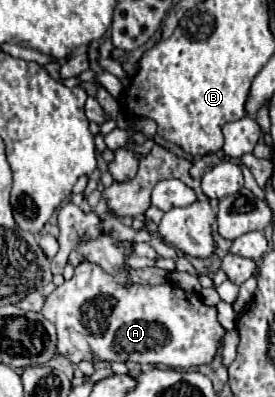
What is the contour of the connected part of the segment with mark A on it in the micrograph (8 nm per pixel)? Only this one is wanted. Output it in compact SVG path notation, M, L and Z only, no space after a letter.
M80 263L80 267L74 269L72 279L64 281L60 287L56 287L48 297L40 311L48 321L56 325L56 337L58 337L58 351L62 357L70 359L72 363L80 361L130 361L132 357L142 355L142 363L150 365L168 365L168 367L180 367L190 369L204 363L212 363L218 343L224 337L224 327L218 323L216 307L208 307L200 301L198 293L186 293L174 283L160 283L160 285L122 285L112 279L102 267L96 267L96 263Z

